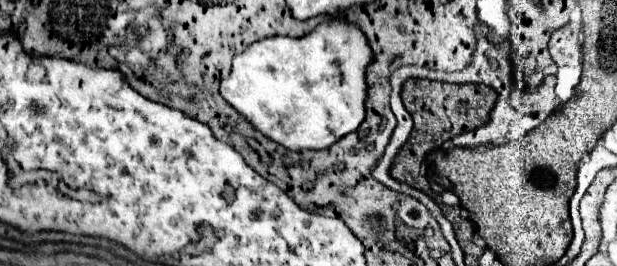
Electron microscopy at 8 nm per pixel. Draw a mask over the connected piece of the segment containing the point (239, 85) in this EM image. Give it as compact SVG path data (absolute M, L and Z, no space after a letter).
M326 22L302 38L272 36L250 44L244 52L234 56L230 76L220 82L220 94L258 132L288 150L326 150L342 136L354 132L366 116L364 70L370 60L372 50L368 50L368 42L356 26Z

